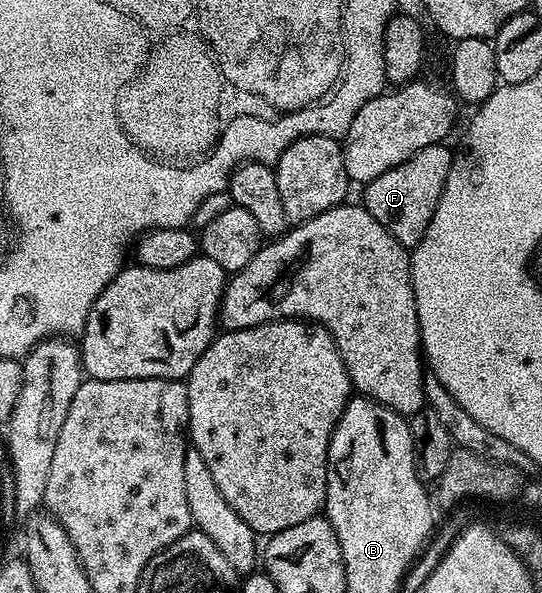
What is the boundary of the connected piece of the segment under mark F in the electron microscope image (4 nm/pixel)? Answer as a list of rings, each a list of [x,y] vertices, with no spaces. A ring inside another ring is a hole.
[[[435,143],[414,153],[410,161],[402,161],[402,165],[382,173],[382,177],[374,177],[374,181],[370,181],[363,188],[363,207],[403,247],[411,249],[418,245],[418,241],[422,241],[434,217],[434,209],[438,209],[438,197],[442,197],[453,154],[453,148],[448,148],[444,143]]]

